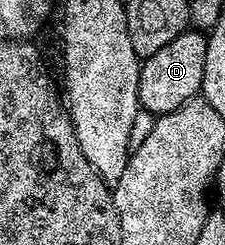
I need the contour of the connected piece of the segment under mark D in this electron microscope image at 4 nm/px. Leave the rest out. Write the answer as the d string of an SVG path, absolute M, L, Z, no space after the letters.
M193 27L176 35L172 43L164 43L160 51L142 61L140 71L140 87L138 88L138 104L150 115L161 115L168 111L176 111L180 103L199 96L204 79L204 63L208 55L208 37L205 32Z

